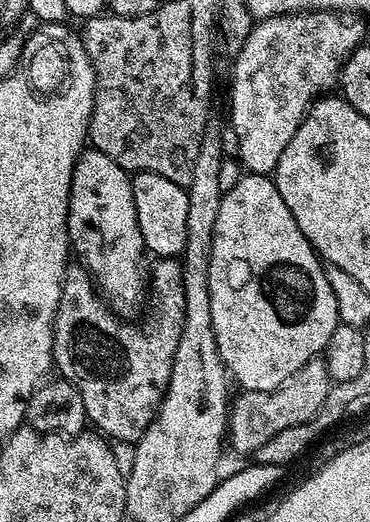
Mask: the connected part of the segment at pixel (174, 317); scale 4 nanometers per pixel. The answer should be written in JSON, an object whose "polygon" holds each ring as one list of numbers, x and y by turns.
{"polygon":[[162,257,152,263,147,281,149,318,141,329,120,321,123,319,109,308,95,288,94,278,84,267,65,270,65,282,61,285,61,298,53,320,56,372,61,372,58,374,83,395,86,418,92,424,94,421,106,438,117,443,136,442,152,423,169,386,175,349,179,347,179,335,183,331,185,300,181,262]]}

